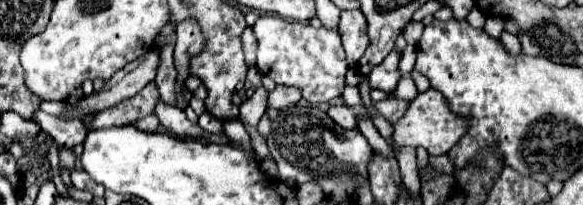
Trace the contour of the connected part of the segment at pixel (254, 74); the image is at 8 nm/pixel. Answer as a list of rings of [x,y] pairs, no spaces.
[[[249,66],[247,70],[247,80],[251,80],[251,86],[253,86],[253,94],[249,100],[245,100],[239,110],[239,120],[245,124],[245,126],[257,126],[257,122],[261,120],[263,112],[267,110],[267,90],[263,88],[261,84],[261,72],[257,70],[257,66]]]

